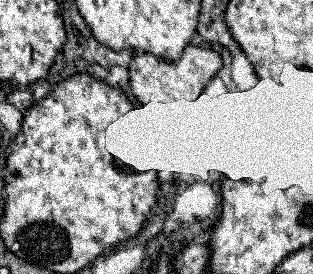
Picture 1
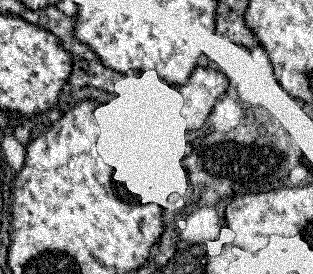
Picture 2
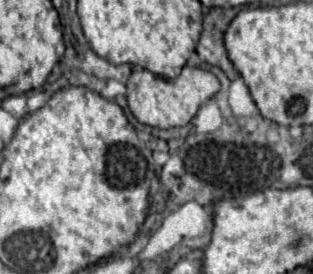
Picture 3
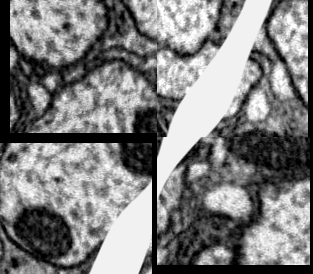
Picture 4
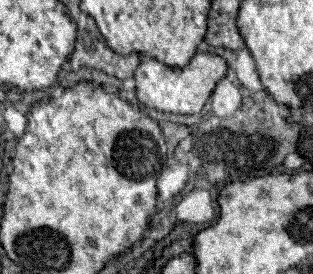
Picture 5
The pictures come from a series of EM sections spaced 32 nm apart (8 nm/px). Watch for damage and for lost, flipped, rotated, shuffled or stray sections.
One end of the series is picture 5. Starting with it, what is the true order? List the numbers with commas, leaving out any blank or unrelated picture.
5, 2, 4, 1, 3

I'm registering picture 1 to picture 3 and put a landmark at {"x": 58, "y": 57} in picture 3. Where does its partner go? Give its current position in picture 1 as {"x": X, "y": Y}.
{"x": 60, "y": 47}

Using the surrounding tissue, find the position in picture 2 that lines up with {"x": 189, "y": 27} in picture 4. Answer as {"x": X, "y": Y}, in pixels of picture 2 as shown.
{"x": 176, "y": 52}

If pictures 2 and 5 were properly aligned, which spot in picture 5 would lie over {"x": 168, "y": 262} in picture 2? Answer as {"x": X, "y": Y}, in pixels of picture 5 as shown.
{"x": 163, "y": 241}

